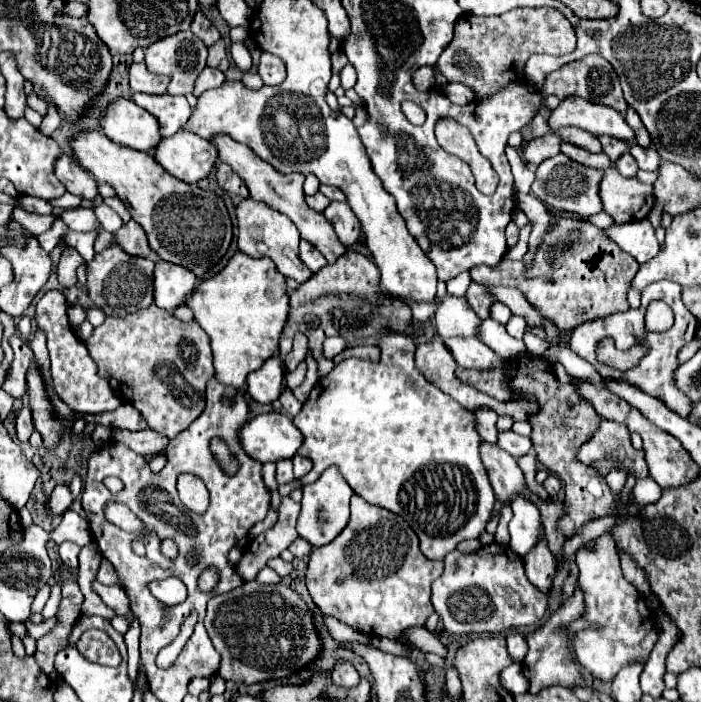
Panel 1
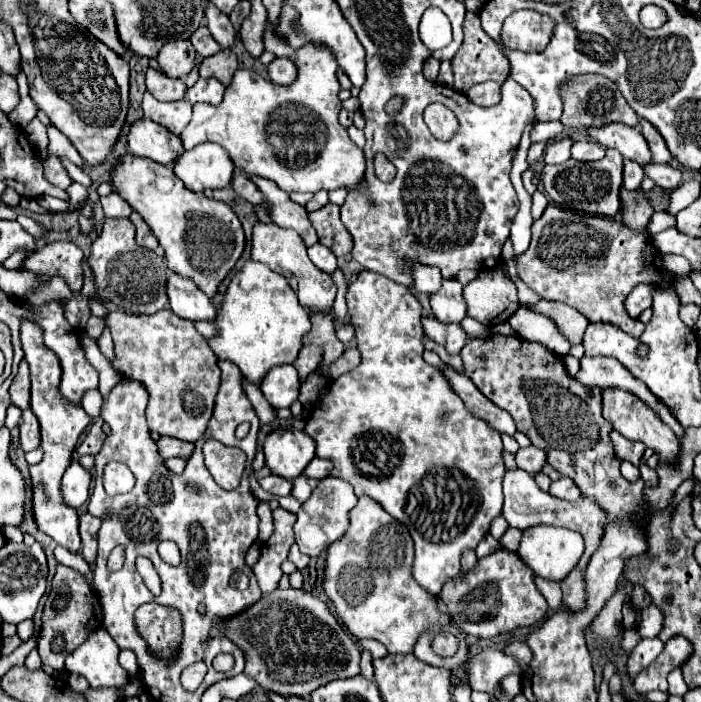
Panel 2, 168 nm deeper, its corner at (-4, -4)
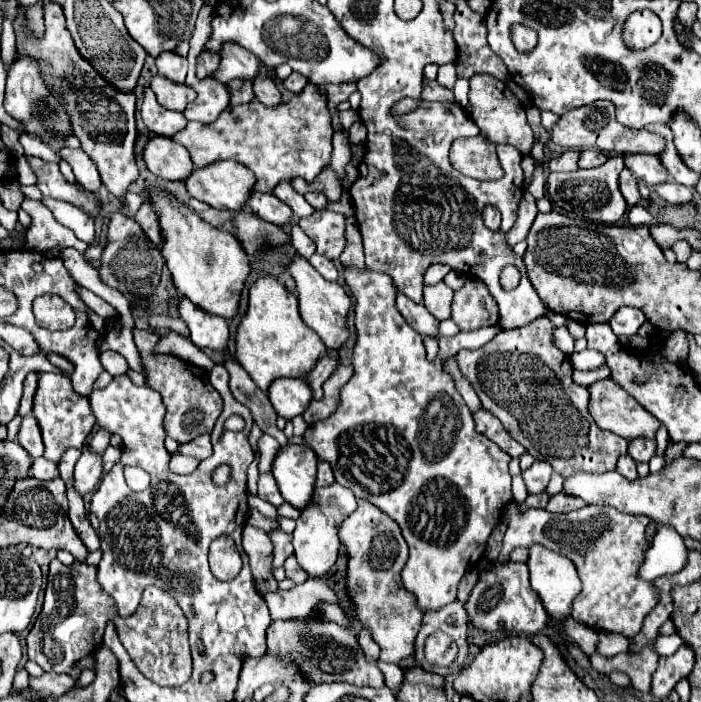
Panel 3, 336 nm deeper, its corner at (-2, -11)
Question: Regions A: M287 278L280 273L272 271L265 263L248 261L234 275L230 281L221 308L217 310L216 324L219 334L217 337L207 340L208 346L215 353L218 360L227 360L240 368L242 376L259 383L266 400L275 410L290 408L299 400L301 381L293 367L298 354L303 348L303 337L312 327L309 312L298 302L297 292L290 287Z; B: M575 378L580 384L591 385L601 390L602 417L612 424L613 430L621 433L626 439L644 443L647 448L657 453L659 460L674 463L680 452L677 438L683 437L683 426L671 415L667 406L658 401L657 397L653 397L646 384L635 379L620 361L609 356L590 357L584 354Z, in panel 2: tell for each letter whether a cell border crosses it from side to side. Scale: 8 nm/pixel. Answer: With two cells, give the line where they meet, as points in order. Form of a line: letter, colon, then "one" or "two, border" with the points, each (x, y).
A: two, border (292, 364), (279, 364), (273, 367), (258, 382)
B: two, border (601, 390), (606, 387), (618, 387), (633, 392), (652, 409), (677, 437)

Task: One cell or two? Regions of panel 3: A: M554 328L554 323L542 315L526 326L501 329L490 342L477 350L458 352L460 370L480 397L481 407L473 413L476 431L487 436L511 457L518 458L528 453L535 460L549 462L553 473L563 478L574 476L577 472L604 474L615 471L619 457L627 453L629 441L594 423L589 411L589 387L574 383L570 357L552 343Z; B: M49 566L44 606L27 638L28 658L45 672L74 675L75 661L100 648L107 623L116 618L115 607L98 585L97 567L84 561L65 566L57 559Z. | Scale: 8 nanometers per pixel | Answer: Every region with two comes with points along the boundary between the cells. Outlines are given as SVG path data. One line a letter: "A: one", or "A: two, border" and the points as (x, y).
A: two, border (481, 407), (483, 406), (487, 409), (526, 452)
B: one

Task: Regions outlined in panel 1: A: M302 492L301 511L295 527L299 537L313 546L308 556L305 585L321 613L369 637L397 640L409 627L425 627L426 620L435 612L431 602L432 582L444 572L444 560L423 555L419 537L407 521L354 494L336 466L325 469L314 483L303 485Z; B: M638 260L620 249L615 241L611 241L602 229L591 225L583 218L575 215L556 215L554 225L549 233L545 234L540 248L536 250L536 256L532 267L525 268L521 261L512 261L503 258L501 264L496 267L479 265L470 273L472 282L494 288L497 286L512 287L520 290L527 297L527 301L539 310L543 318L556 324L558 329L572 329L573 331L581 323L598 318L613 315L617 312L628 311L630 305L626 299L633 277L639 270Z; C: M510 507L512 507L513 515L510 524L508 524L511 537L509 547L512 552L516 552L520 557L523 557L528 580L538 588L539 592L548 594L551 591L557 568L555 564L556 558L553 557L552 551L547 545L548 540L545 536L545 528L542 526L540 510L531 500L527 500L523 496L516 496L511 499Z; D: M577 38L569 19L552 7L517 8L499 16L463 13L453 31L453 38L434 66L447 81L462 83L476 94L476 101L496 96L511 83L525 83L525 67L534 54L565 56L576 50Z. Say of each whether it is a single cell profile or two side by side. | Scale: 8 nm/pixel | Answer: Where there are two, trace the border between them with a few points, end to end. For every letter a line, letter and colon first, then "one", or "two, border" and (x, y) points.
A: two, border (353, 493), (349, 500), (350, 515), (348, 522), (334, 538), (325, 544), (313, 547)
B: one
C: two, border (541, 524), (539, 526), (538, 542), (523, 558)
D: one

